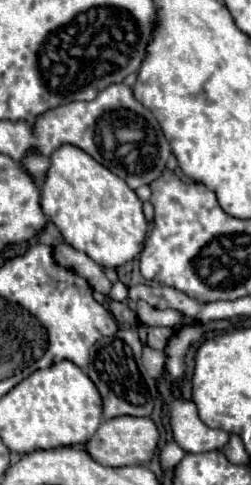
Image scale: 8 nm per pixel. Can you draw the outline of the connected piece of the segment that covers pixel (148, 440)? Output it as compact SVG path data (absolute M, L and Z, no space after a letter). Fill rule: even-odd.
M123 415L117 419L103 421L95 431L95 435L85 443L85 451L89 451L89 455L93 455L93 459L97 459L101 465L109 465L109 467L147 465L157 449L157 441L159 441L159 431L149 417Z

